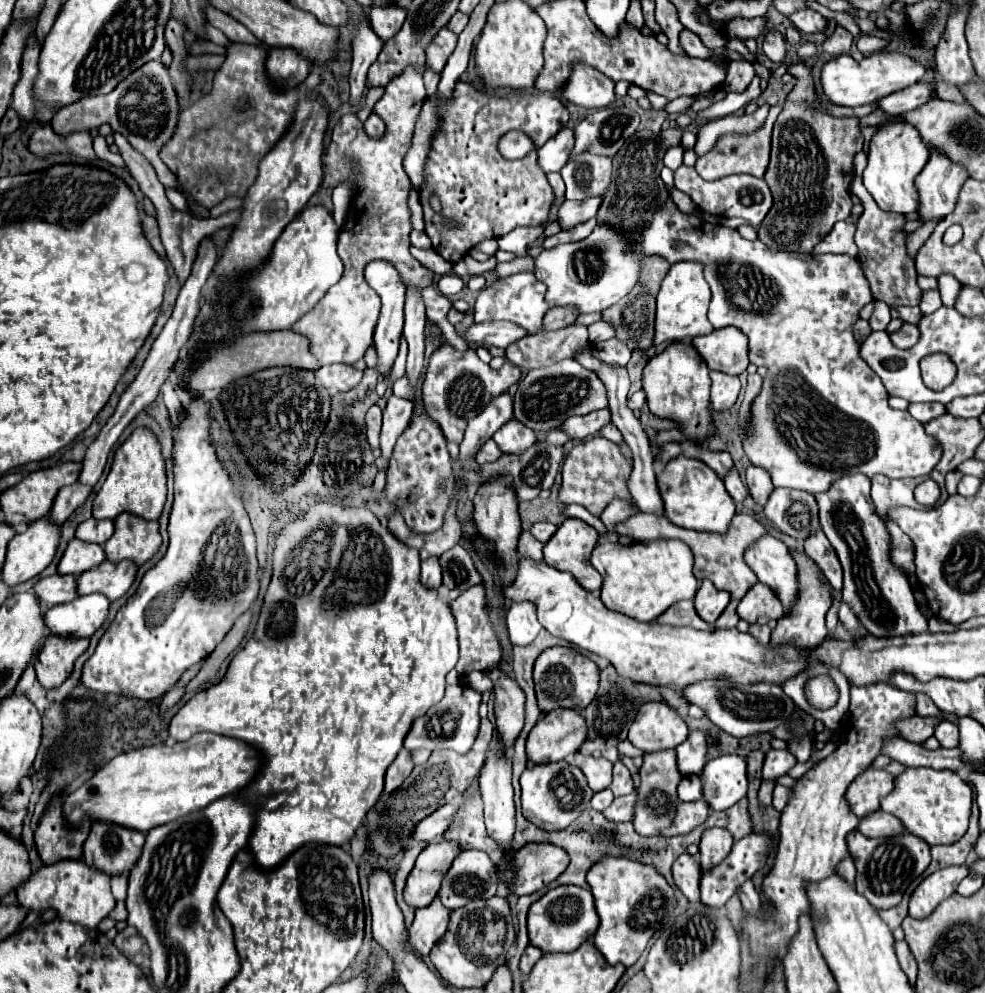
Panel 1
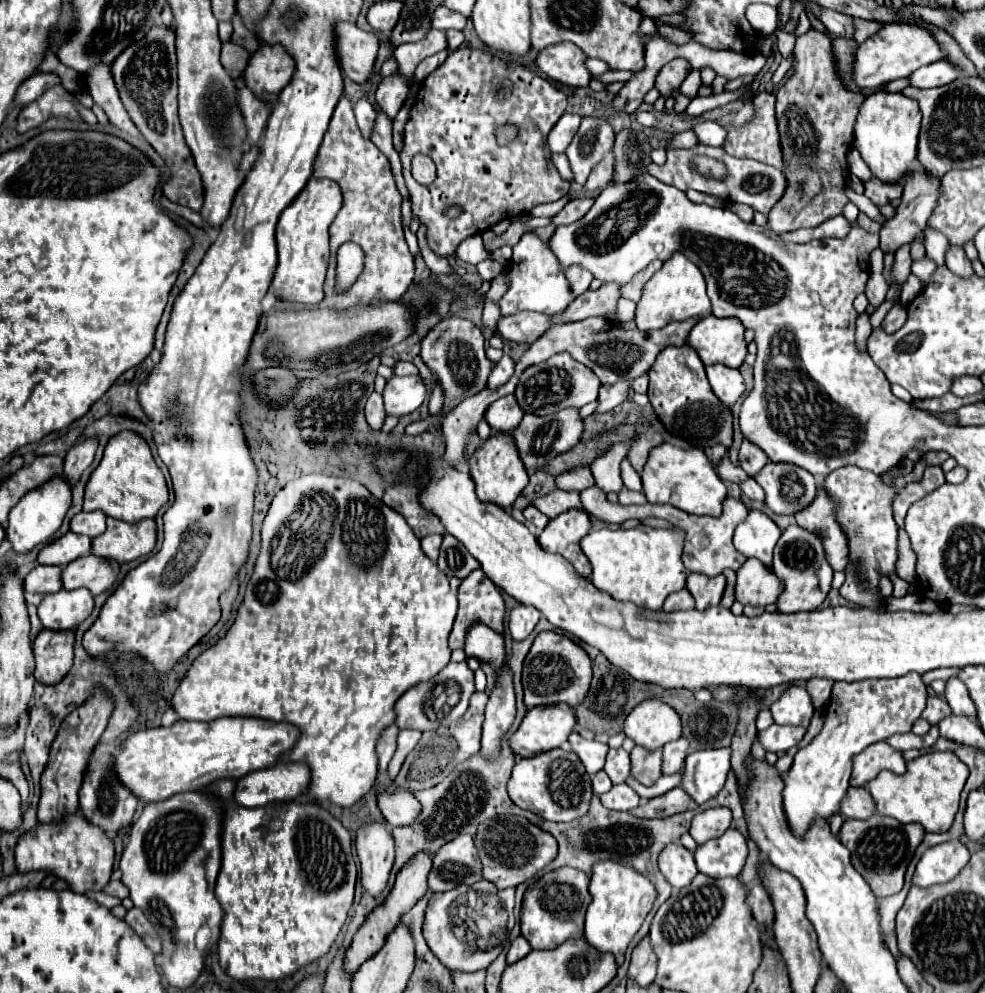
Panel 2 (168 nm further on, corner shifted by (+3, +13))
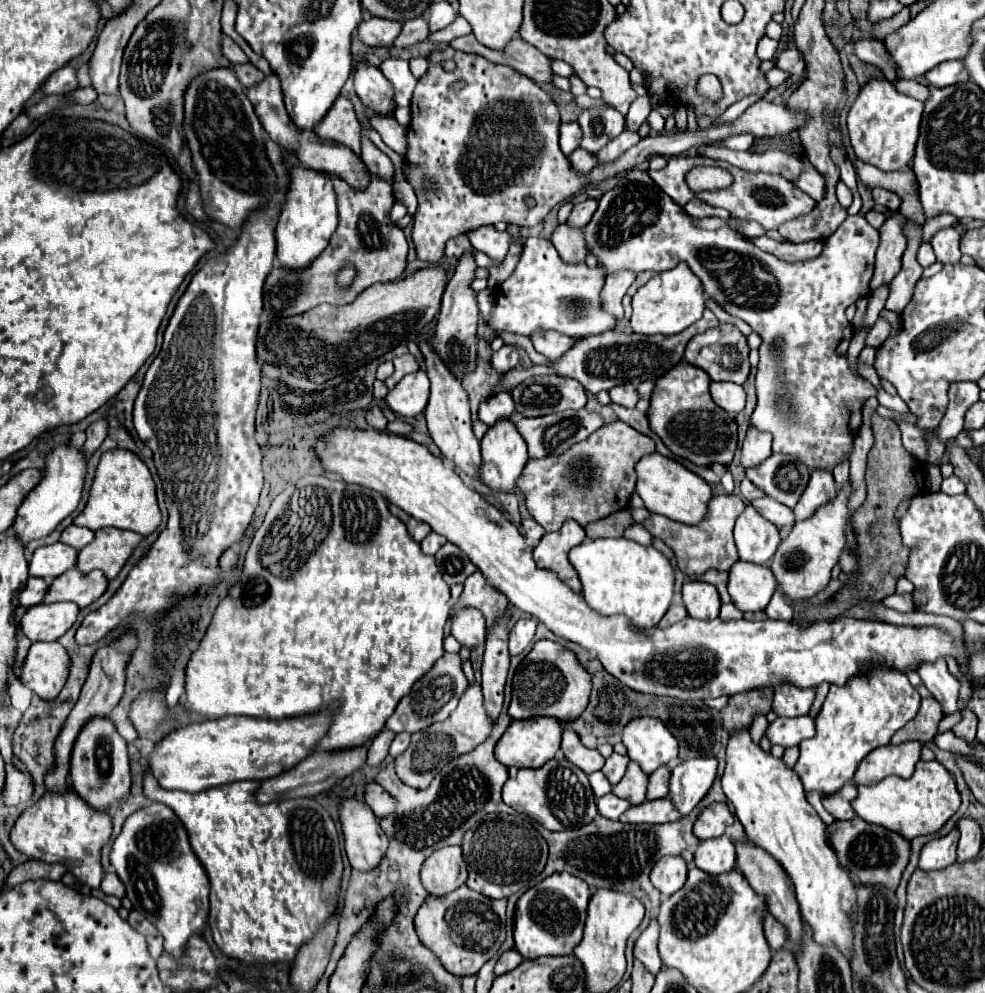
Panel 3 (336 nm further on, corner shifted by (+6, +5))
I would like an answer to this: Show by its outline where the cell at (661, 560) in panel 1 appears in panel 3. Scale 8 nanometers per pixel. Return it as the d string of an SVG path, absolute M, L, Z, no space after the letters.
M625 537L589 539L569 551L569 561L579 573L585 601L601 615L623 613L635 627L649 629L661 621L671 605L675 571L669 559L651 545L641 545Z

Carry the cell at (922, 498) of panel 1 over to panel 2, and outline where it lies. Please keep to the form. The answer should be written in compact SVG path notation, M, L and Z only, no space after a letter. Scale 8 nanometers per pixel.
M943 451L928 452L911 473L898 477L892 485L882 483L880 475L872 471L864 471L860 467L852 467L852 465L836 469L824 479L822 487L838 501L838 521L844 527L848 535L848 545L850 545L850 565L844 571L846 581L840 587L840 593L848 601L854 601L860 607L872 607L872 609L882 607L882 595L878 593L878 575L880 573L890 575L898 559L898 549L896 549L898 527L892 517L892 499L896 491L904 489L908 483L919 482L928 465L941 465L949 457L950 455Z

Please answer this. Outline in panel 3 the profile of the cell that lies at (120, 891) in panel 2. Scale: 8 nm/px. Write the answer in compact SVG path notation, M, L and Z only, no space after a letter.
M107 873L107 875L103 877L101 891L107 893L107 895L115 895L115 897L119 897L119 899L125 897L125 887L123 887L123 883L117 879L115 873Z

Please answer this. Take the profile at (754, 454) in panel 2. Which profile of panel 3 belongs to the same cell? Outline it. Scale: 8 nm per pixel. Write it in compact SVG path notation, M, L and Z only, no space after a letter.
M753 427L747 431L747 437L743 441L741 449L741 465L745 469L759 467L767 457L771 457L771 435L753 431Z

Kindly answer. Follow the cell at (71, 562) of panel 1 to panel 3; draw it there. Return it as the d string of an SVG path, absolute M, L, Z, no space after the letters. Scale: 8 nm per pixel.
M53 543L39 547L33 553L33 559L29 563L29 575L31 577L59 577L61 573L73 569L77 563L77 549L65 545L65 543Z

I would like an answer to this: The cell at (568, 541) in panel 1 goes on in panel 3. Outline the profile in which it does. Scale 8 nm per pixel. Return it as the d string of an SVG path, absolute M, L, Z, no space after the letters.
M569 519L563 523L563 527L555 533L545 533L539 545L533 549L533 557L541 569L555 571L563 583L567 583L573 591L581 593L581 581L575 571L575 567L569 561L569 551L579 545L585 539L583 527Z

